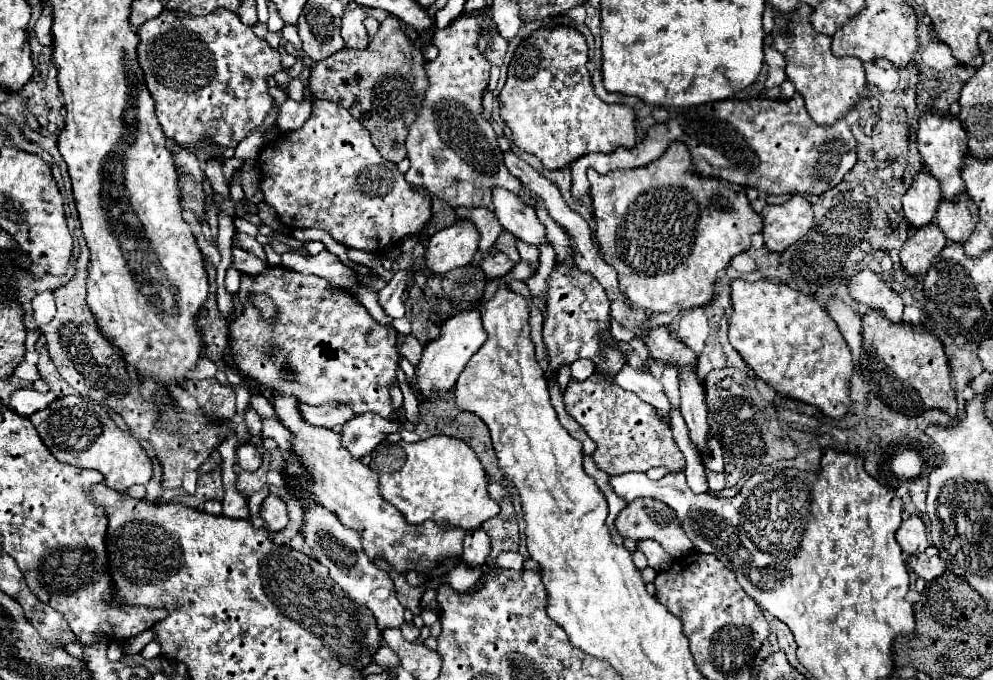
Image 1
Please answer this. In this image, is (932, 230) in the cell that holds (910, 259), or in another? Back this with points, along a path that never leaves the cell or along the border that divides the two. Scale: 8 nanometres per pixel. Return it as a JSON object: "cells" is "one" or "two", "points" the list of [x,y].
{"cells":"one","points":[[924,244]]}

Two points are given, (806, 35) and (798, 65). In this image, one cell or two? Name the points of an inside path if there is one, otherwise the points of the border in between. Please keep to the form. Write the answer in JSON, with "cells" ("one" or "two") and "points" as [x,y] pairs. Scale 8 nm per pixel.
{"cells":"one","points":[[807,51]]}

